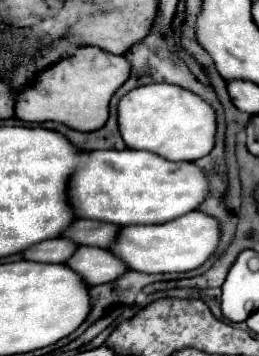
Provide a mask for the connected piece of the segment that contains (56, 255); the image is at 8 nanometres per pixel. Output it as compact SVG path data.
M54 238L54 240L44 240L28 250L24 250L22 258L32 260L32 262L44 262L44 264L62 264L66 262L76 250L76 244L64 238Z

